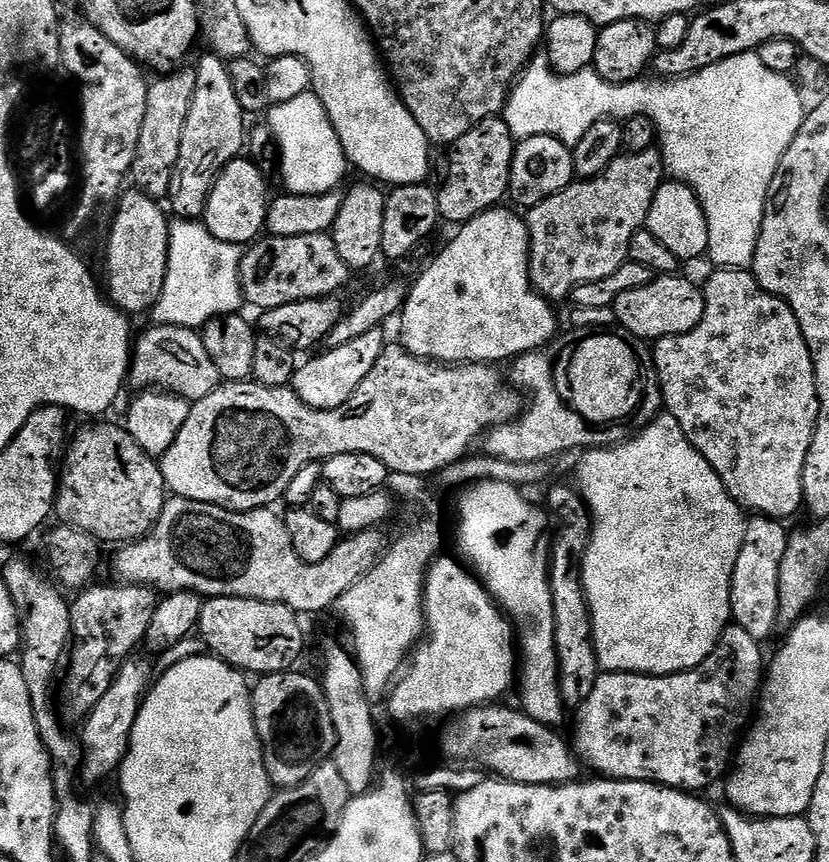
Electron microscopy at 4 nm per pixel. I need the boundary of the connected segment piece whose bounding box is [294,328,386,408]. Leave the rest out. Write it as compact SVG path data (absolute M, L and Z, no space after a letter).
M384 328L369 330L367 334L361 334L359 338L354 338L354 342L346 342L346 346L328 348L321 356L316 356L313 360L308 360L299 365L294 377L294 387L300 398L308 403L311 408L337 408L347 402L362 386L366 374L374 370L374 362L386 347L384 341Z

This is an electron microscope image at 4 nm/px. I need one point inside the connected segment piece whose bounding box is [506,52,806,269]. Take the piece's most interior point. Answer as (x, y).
(725, 130)

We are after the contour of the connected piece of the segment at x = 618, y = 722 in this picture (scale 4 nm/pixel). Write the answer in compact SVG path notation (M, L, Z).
M733 623L731 626L725 628L724 636L718 642L718 646L710 654L710 658L706 658L706 662L702 662L697 668L692 668L688 672L675 672L669 676L652 676L649 672L605 672L601 671L600 677L594 682L594 690L590 690L590 694L583 702L579 705L580 708L580 721L576 724L576 736L580 739L580 748L579 751L585 752L588 755L588 760L597 768L599 775L604 778L611 778L613 780L651 780L658 784L663 784L670 788L678 788L681 790L700 790L696 788L708 788L712 784L712 780L708 776L712 776L715 772L720 772L724 767L729 767L730 761L733 759L734 753L737 751L738 745L741 743L742 737L745 735L746 729L749 727L750 721L754 716L754 709L758 704L758 697L761 695L764 681L766 679L766 660L764 664L764 652L760 649L760 644L756 641L757 637L753 633L749 632L748 629L744 628L741 624Z

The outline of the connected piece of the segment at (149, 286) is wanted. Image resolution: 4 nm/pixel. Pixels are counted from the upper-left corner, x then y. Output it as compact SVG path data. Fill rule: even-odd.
M143 190L135 191L123 193L121 206L114 212L116 218L112 222L112 234L108 238L106 288L111 299L128 314L147 313L162 294L170 250L170 219L160 209L161 201Z

